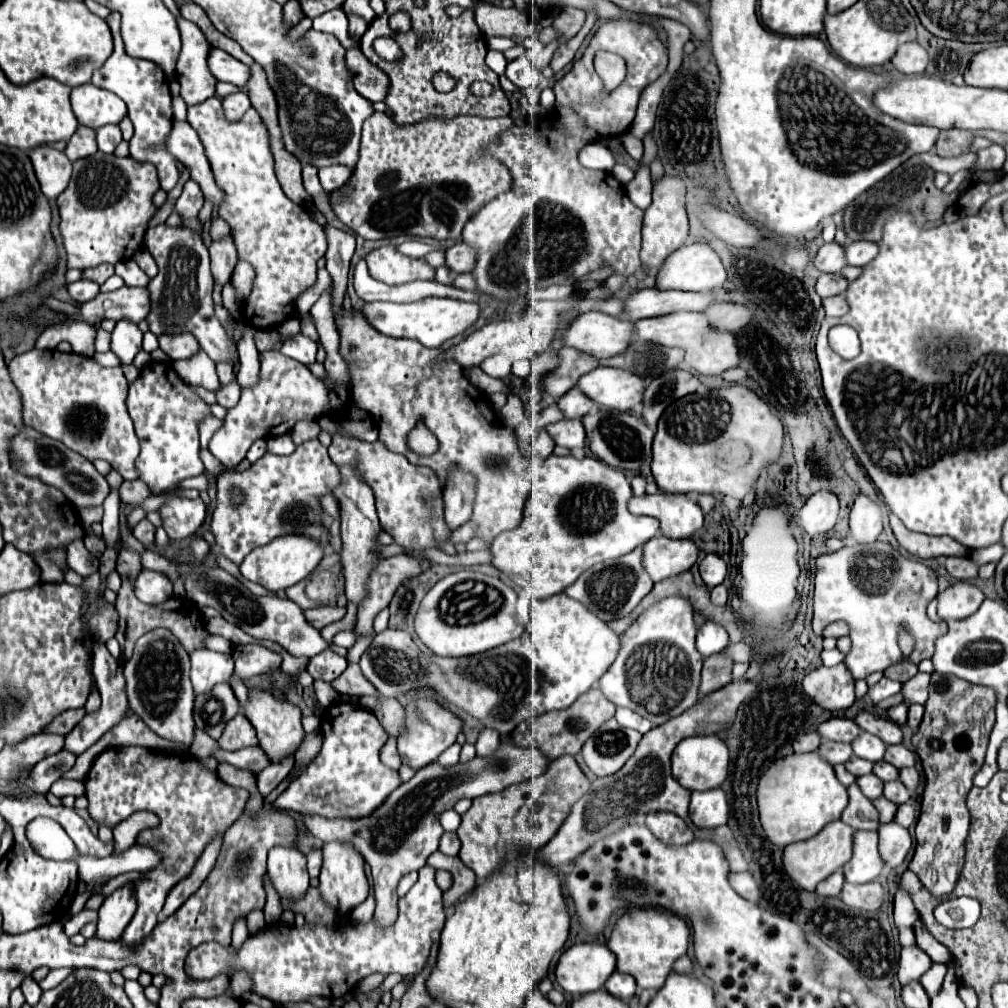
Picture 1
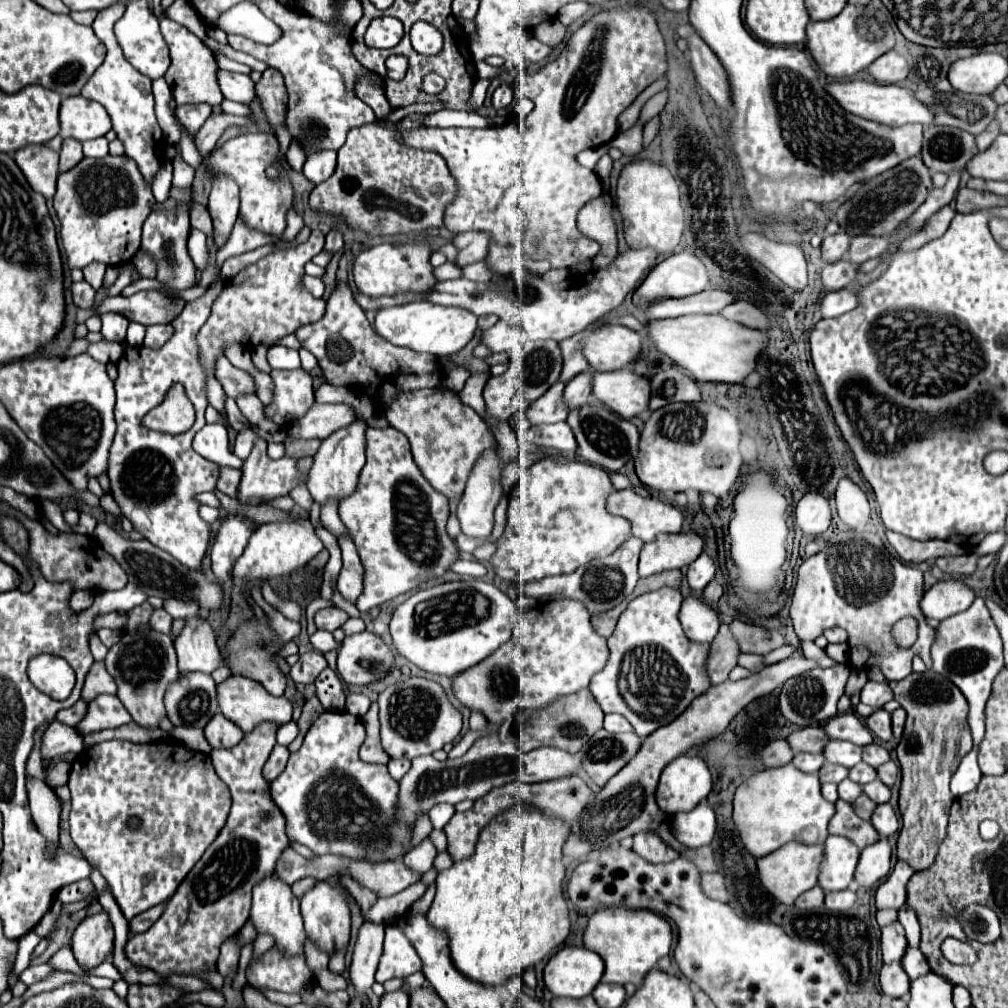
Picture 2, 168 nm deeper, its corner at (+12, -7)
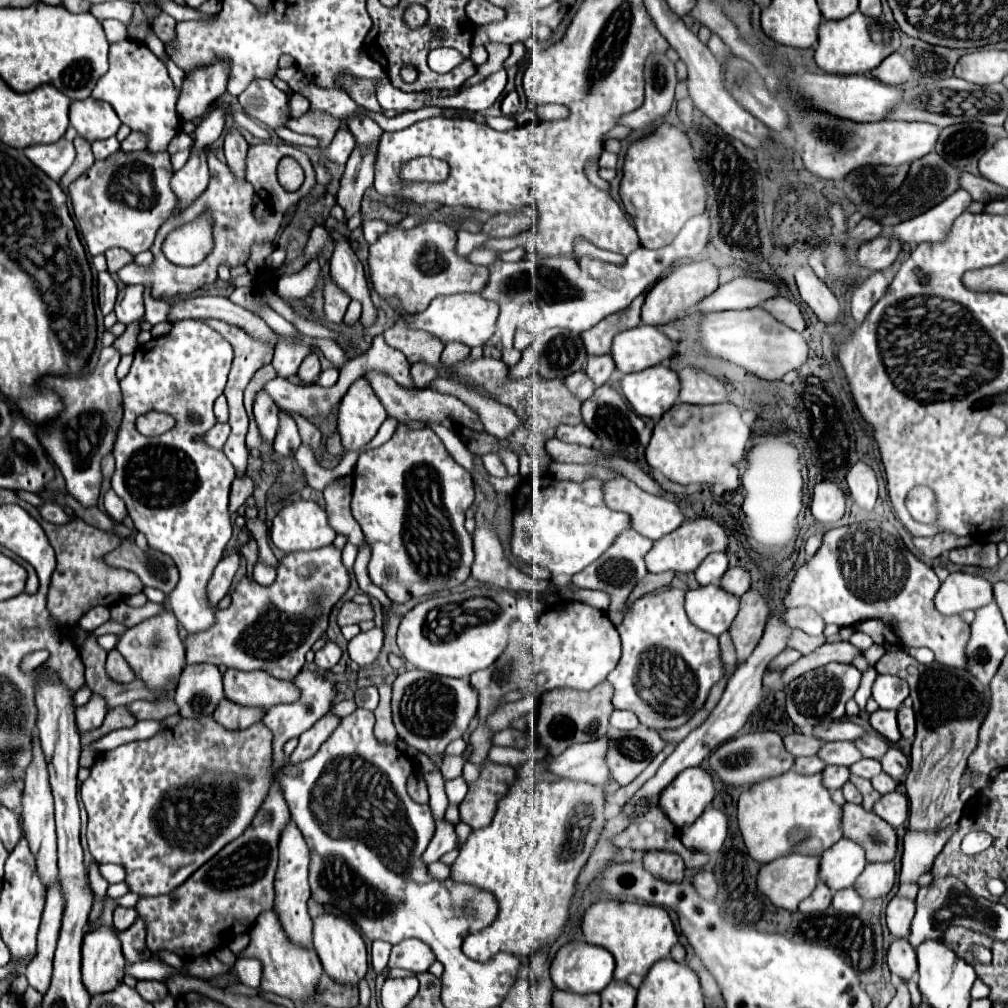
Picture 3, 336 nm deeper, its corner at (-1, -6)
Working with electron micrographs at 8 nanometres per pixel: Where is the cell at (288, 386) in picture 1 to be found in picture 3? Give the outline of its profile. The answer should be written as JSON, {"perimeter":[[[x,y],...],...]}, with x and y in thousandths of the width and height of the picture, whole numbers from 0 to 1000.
{"perimeter":[[[310,346],[310,350],[304,352],[304,356],[300,358],[298,368],[296,368],[296,374],[298,374],[300,378],[304,378],[306,382],[313,382],[315,372],[317,372],[317,354],[315,354],[315,350]]]}

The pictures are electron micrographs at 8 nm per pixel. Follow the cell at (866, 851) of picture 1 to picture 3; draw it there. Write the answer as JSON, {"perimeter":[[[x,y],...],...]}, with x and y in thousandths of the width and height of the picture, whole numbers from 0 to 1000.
{"perimeter":[[[833,832],[815,846],[812,868],[813,874],[817,874],[825,884],[833,884],[845,880],[845,876],[857,864],[857,860],[857,842],[853,842],[851,836]]]}

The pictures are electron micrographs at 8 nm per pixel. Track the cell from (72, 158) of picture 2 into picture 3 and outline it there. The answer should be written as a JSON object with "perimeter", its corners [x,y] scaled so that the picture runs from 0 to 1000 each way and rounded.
{"perimeter":[[[75,136],[73,138],[73,146],[75,146],[75,158],[73,158],[73,162],[71,162],[71,166],[63,172],[63,176],[60,178],[60,186],[65,189],[67,188],[67,184],[75,178],[75,176],[79,176],[87,166],[91,166],[91,162],[93,162],[93,154],[91,154],[91,148],[89,148],[89,142],[85,140],[85,138],[81,138],[81,136]]]}

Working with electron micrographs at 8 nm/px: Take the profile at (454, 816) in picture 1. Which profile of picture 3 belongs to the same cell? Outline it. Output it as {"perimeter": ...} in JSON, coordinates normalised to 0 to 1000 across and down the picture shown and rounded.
{"perimeter":[[[458,769],[452,771],[452,773],[448,773],[448,775],[442,775],[442,789],[444,789],[444,793],[450,799],[456,799],[460,795],[462,785],[464,785],[464,779],[462,779],[462,775],[460,775]]]}

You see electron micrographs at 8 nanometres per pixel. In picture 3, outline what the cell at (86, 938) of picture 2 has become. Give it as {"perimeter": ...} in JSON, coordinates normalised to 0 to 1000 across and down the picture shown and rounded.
{"perimeter":[[[97,920],[83,928],[81,938],[81,975],[93,989],[115,981],[125,967],[115,922]]]}

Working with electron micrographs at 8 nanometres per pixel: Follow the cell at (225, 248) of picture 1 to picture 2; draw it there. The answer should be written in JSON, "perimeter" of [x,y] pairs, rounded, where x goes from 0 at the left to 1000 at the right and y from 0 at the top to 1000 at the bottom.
{"perimeter":[[[217,175],[209,187],[205,206],[209,210],[213,226],[211,242],[213,248],[217,248],[225,242],[237,210],[237,187],[233,187],[233,181],[225,179],[225,175]]]}

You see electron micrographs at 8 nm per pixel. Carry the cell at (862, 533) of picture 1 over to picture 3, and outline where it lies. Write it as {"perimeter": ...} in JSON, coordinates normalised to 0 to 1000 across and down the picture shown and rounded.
{"perimeter":[[[851,457],[843,463],[839,471],[839,479],[843,485],[845,495],[859,507],[867,505],[867,499],[871,495],[871,477],[863,461],[857,457]]]}

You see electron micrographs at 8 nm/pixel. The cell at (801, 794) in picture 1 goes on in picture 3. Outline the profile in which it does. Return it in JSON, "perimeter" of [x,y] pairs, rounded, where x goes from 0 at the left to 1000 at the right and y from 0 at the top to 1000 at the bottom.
{"perimeter":[[[782,765],[746,779],[742,785],[736,785],[730,811],[742,848],[752,856],[764,856],[784,846],[812,850],[835,830],[835,801],[823,793],[813,767],[800,771]]]}

